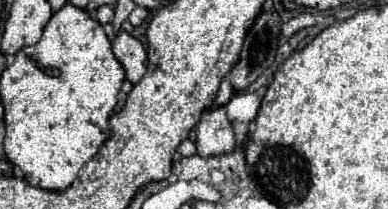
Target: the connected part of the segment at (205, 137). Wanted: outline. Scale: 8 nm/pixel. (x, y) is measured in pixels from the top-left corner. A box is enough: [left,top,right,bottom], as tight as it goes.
[196,109,234,155]

